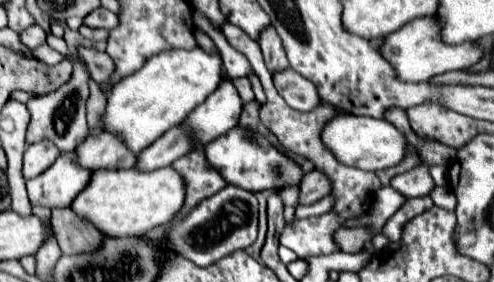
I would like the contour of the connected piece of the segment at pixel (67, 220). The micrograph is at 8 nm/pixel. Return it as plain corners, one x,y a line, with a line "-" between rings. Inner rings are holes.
53,208
51,222
63,254
91,252
101,244
101,232
89,220
81,220
71,208

